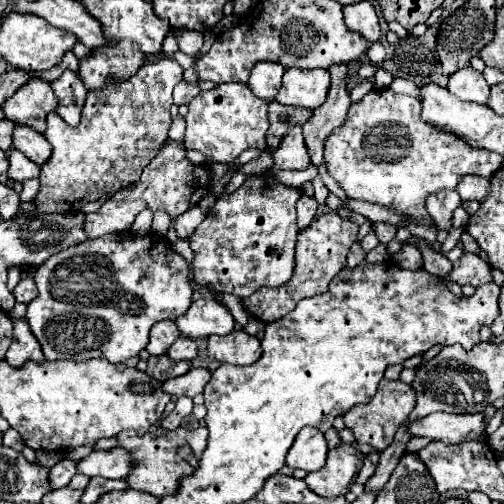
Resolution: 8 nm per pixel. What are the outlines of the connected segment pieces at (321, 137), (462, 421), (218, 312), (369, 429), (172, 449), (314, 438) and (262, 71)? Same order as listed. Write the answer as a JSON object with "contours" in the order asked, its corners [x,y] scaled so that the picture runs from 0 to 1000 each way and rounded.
{"contours":[[[[667,127],[667,135],[651,135],[659,151],[659,171],[647,202],[619,222],[619,238],[603,246],[603,278],[611,290],[611,306],[619,325],[631,333],[643,317],[643,278],[687,238],[687,222],[694,214],[694,194],[687,183],[687,143],[683,127]]],[[[861,817],[857,825],[821,833],[810,841],[813,865],[841,865],[885,881],[913,881],[925,873],[960,873],[960,825],[956,821],[889,821]]],[[[425,591],[385,595],[369,623],[349,631],[357,663],[373,671],[413,671],[421,663],[452,663],[464,651],[464,631],[456,615],[433,603]]],[[[754,754],[750,778],[734,790],[726,802],[706,802],[683,821],[683,841],[702,857],[710,881],[734,881],[750,893],[762,893],[774,885],[786,853],[794,841],[810,829],[810,821],[821,813],[825,782],[817,778],[813,762],[802,762],[794,754]]],[[[397,845],[393,853],[365,853],[365,849],[349,849],[349,853],[325,853],[325,849],[313,849],[310,857],[294,857],[286,865],[274,865],[270,857],[262,853],[246,853],[234,861],[234,885],[254,893],[266,921],[262,921],[262,933],[250,948],[254,964],[266,968],[266,972],[282,972],[282,976],[294,976],[302,984],[333,984],[341,976],[349,976],[353,968],[353,956],[357,956],[357,944],[369,944],[369,940],[381,940],[381,925],[361,913],[353,905],[353,889],[357,881],[361,885],[377,885],[381,897],[397,909],[397,897],[405,893],[405,881],[409,881],[409,869],[413,869],[413,853],[405,845]]],[[[603,845],[567,905],[567,921],[575,929],[599,929],[607,937],[635,933],[635,925],[647,921],[647,897],[651,885],[643,861],[635,861],[631,849]]],[[[516,123],[508,127],[508,135],[500,135],[492,171],[500,175],[500,183],[524,198],[544,198],[556,167],[560,167],[560,147],[563,147],[563,131],[556,127],[540,127],[540,123]]]]}

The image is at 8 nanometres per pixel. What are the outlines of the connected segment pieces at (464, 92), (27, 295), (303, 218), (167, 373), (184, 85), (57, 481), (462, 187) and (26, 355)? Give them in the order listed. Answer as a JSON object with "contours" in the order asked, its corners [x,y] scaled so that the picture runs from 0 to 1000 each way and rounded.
{"contours":[[[[933,131],[917,135],[913,143],[901,143],[893,151],[885,175],[921,202],[964,206],[968,190],[972,190],[972,171],[964,167],[956,143],[944,143]]],[[[44,552],[40,560],[36,560],[36,567],[28,571],[28,587],[32,587],[32,599],[48,599],[48,603],[56,603],[56,599],[63,599],[67,591],[71,591],[71,563],[67,563],[67,552]]],[[[595,389],[591,405],[587,405],[587,417],[591,417],[591,452],[595,456],[603,456],[619,440],[619,433],[627,425],[627,413],[631,413],[631,401],[623,393]]],[[[317,706],[317,710],[294,710],[294,730],[290,730],[290,742],[325,758],[333,750],[345,750],[345,746],[361,746],[377,734],[377,718],[349,718],[333,706]]],[[[357,163],[349,175],[345,175],[345,206],[349,210],[361,210],[361,206],[373,206],[385,190],[393,187],[393,175],[389,167],[373,167],[373,163]]],[[[127,909],[119,913],[111,925],[99,929],[95,937],[95,952],[103,956],[99,964],[103,968],[123,968],[123,964],[135,964],[139,948],[151,940],[151,917],[139,913],[139,909]]],[[[921,349],[921,357],[913,357],[913,365],[905,369],[905,381],[913,385],[917,397],[964,397],[972,385],[972,357],[968,353],[948,353],[948,349]]],[[[24,631],[24,643],[28,643],[28,663],[24,663],[20,694],[12,698],[12,718],[28,730],[40,730],[52,714],[87,718],[87,702],[79,698],[79,683],[63,667],[63,655],[56,651],[56,635]]]]}

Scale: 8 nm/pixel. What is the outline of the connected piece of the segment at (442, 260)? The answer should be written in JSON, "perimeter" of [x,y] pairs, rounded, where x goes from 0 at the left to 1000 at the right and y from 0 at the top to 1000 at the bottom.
{"perimeter":[[[837,500],[837,508],[841,508],[841,536],[861,548],[889,544],[897,536],[897,520],[877,500]]]}

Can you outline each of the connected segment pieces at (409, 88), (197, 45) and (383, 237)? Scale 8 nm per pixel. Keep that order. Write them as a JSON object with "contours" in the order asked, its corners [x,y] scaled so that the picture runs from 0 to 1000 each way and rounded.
{"contours":[[[[786,155],[774,171],[770,171],[778,183],[790,183],[790,187],[817,187],[829,194],[829,171],[806,155]]],[[[349,56],[341,60],[357,99],[373,111],[389,111],[405,87],[405,67],[393,60],[369,60],[369,56]]],[[[740,442],[738,448],[754,482],[770,484],[784,472],[788,458],[784,448],[770,442]]]]}

